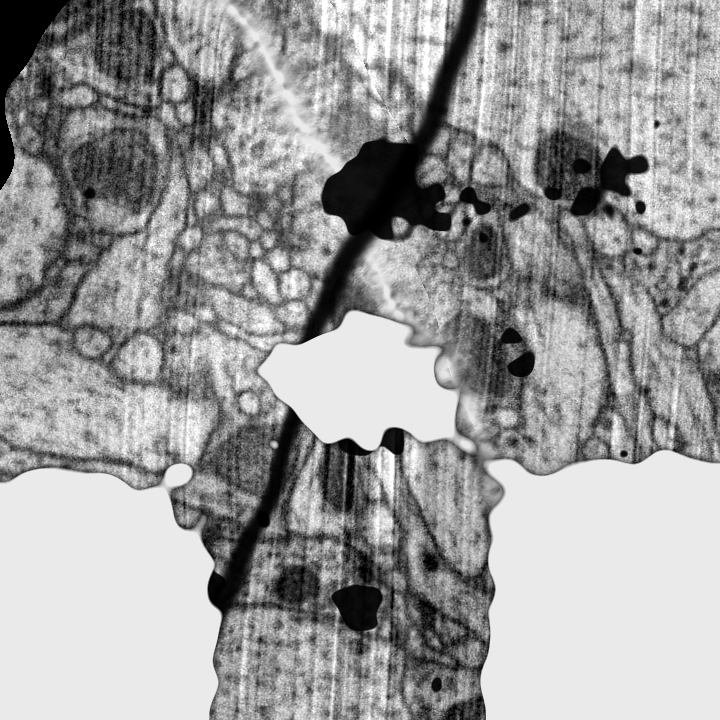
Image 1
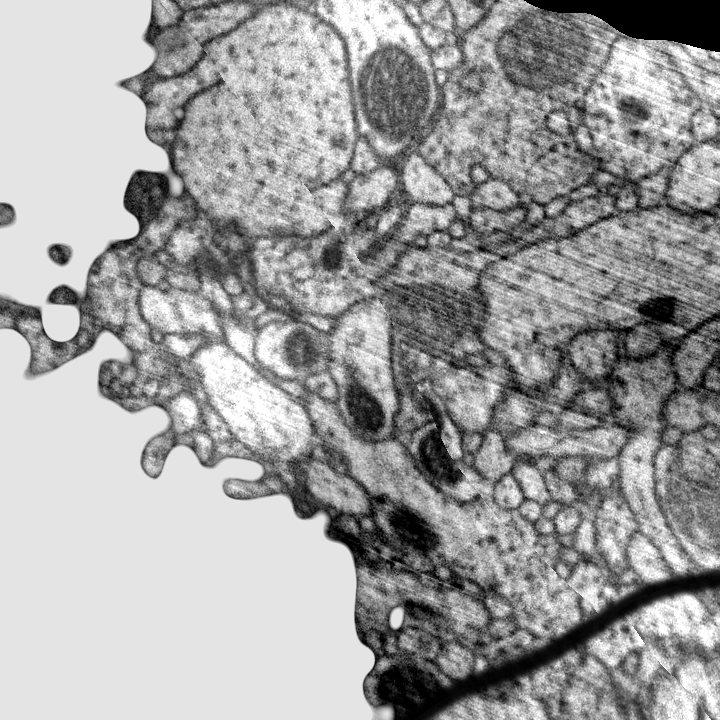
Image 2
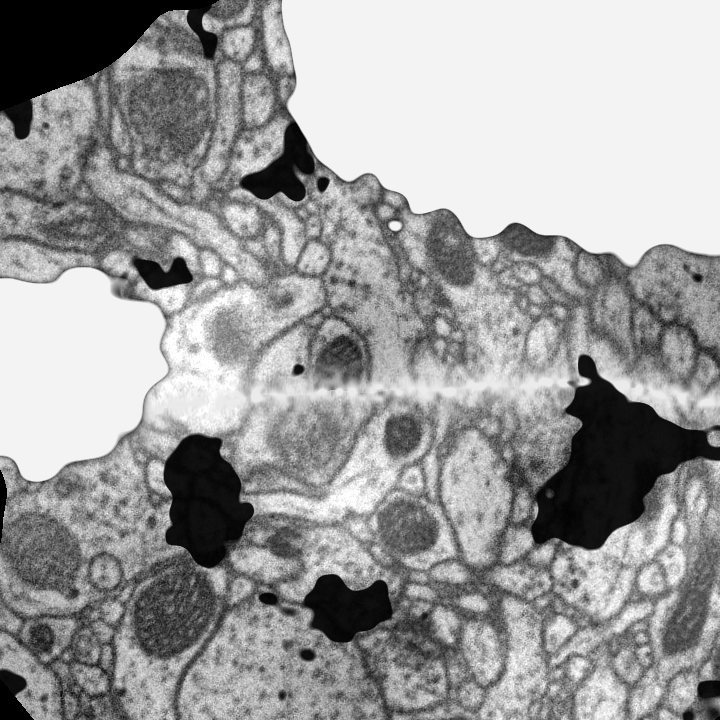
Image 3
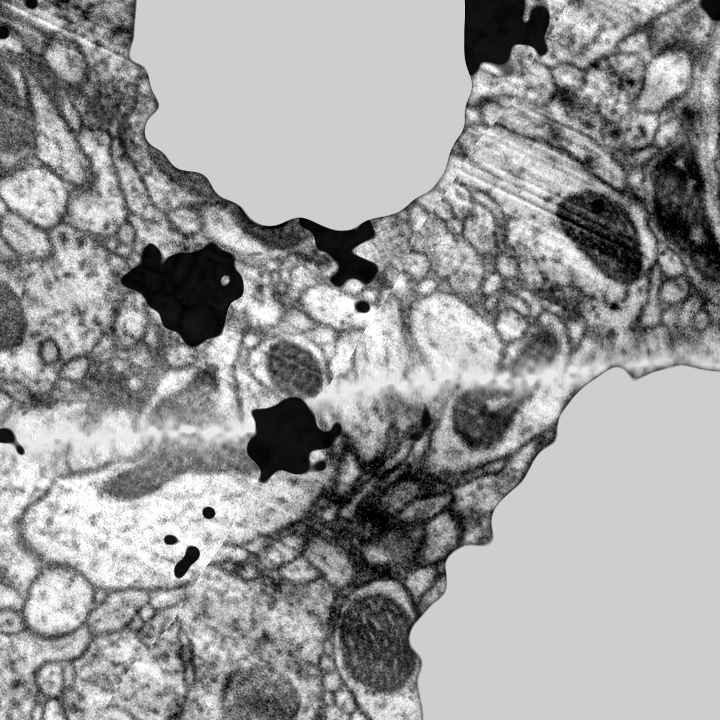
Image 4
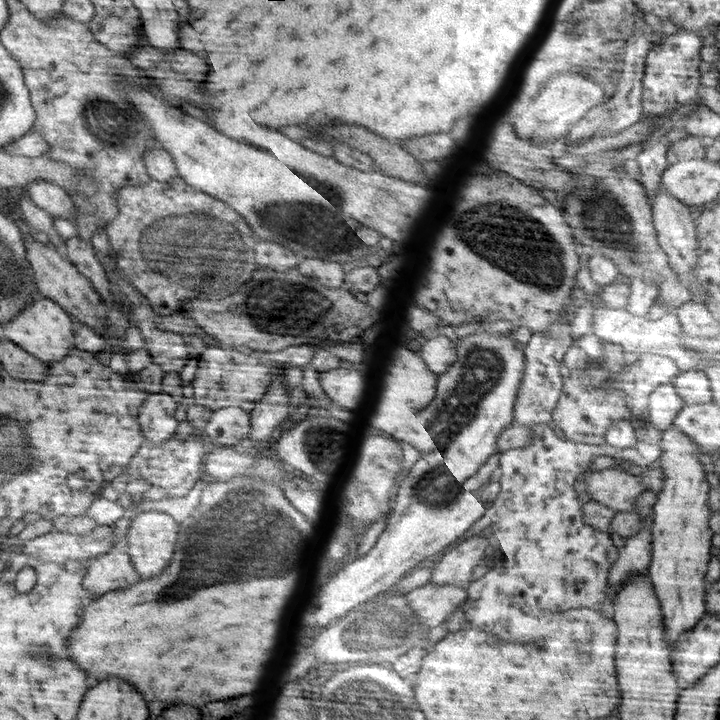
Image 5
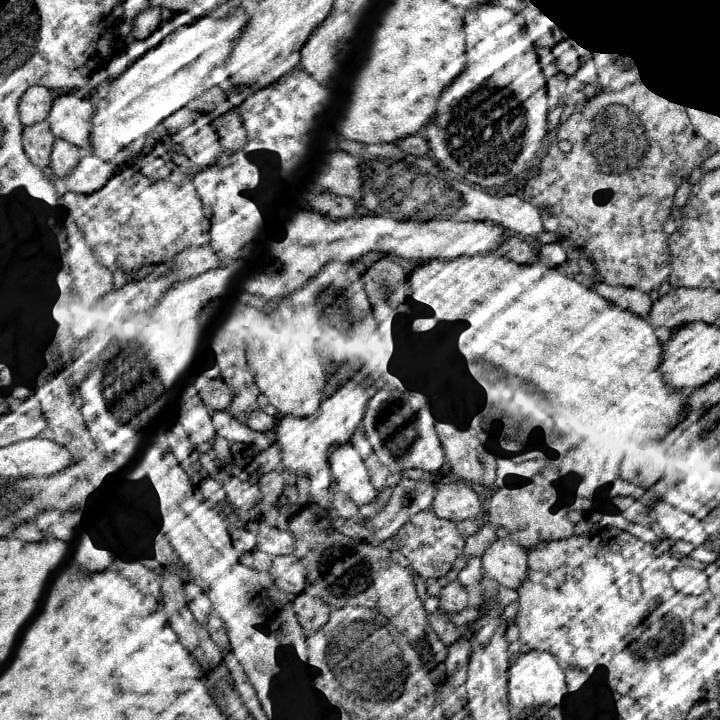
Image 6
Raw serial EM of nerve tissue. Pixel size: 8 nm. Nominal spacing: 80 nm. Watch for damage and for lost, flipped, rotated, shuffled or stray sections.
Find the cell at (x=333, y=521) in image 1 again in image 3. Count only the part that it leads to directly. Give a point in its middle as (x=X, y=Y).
(x=397, y=436)

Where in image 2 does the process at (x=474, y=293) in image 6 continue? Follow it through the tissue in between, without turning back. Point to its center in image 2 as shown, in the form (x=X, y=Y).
(x=670, y=270)

